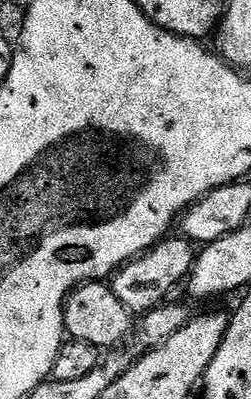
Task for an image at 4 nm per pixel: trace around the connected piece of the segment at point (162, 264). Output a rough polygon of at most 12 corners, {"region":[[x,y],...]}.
{"region":[[161,239],[111,276],[143,317],[191,275],[192,240]]}

